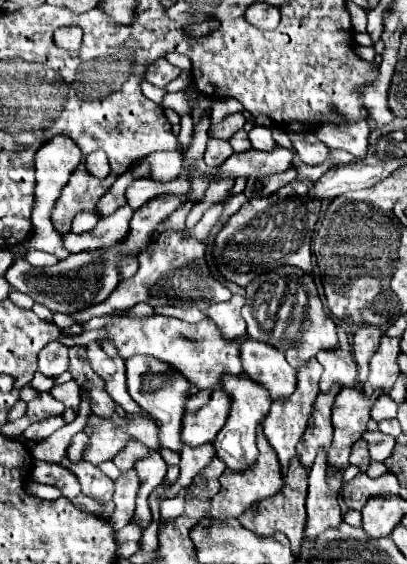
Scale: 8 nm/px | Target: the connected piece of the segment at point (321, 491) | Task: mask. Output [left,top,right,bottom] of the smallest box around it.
[306,453,342,543]

